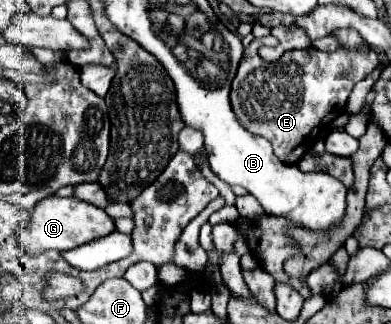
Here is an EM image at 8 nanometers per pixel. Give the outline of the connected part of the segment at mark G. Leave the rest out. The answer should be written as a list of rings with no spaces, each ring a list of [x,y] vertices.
[[[49,197],[37,203],[33,213],[29,213],[29,223],[21,225],[17,231],[19,243],[25,245],[31,253],[39,253],[43,249],[57,249],[67,251],[81,247],[85,243],[91,243],[95,239],[101,239],[115,231],[115,221],[99,207],[93,207],[91,203],[81,203],[79,199],[67,197]]]

